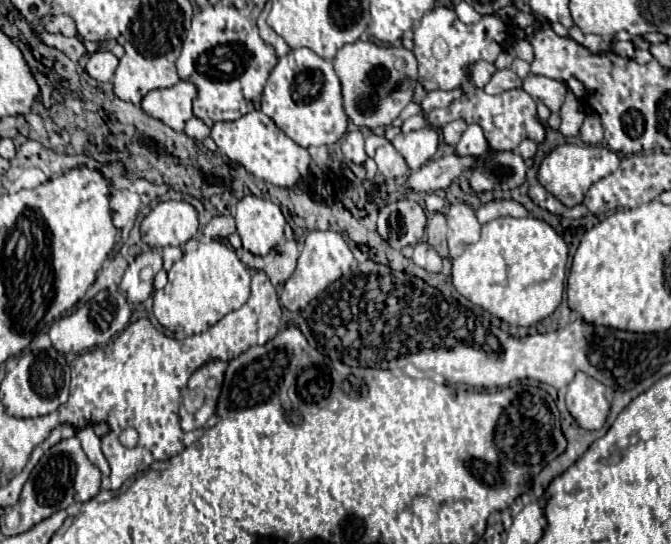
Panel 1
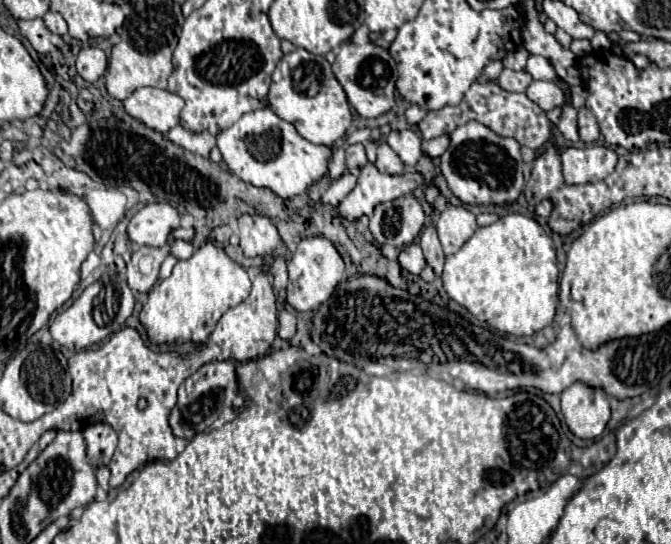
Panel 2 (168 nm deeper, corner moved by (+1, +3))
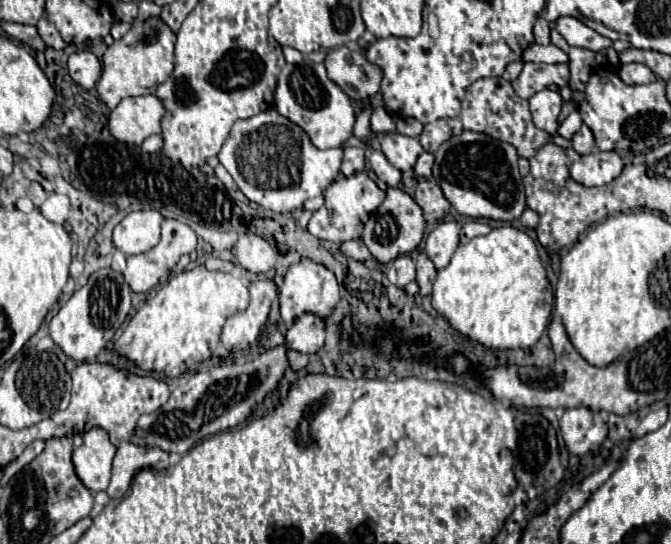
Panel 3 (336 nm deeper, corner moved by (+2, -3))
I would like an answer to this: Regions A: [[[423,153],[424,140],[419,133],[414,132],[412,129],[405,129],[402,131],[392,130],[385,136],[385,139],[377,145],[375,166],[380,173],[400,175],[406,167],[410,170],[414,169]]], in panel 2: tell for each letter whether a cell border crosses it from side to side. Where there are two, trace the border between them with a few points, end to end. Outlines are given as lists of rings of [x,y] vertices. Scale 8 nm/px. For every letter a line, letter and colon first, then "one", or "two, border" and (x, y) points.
A: two, border (384, 140), (395, 153), (406, 166)

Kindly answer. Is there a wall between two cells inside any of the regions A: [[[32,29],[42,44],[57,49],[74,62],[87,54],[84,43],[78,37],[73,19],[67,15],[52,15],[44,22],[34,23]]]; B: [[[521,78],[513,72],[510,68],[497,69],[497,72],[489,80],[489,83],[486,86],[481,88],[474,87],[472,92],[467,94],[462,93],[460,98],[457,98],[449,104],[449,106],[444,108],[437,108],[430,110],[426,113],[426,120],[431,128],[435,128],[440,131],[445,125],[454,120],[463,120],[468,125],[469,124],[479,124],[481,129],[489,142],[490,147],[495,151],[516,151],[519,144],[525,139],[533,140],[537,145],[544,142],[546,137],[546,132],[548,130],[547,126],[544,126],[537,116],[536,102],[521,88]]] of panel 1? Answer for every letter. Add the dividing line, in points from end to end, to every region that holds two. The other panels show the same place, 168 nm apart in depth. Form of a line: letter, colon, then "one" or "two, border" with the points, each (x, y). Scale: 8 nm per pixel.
A: two, border (43, 22), (43, 27), (51, 33), (61, 33), (77, 37)
B: two, border (520, 87), (497, 94), (489, 94), (481, 89)

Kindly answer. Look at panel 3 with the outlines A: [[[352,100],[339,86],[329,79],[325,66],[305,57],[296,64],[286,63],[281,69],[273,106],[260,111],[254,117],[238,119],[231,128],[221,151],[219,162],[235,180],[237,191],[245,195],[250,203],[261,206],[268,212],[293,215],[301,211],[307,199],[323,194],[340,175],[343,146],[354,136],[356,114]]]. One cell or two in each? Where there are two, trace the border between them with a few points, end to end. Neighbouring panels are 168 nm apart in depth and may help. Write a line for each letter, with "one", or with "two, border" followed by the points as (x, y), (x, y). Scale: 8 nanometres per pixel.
A: two, border (273, 105), (278, 112), (298, 124), (306, 132), (309, 139), (319, 148), (342, 147)

